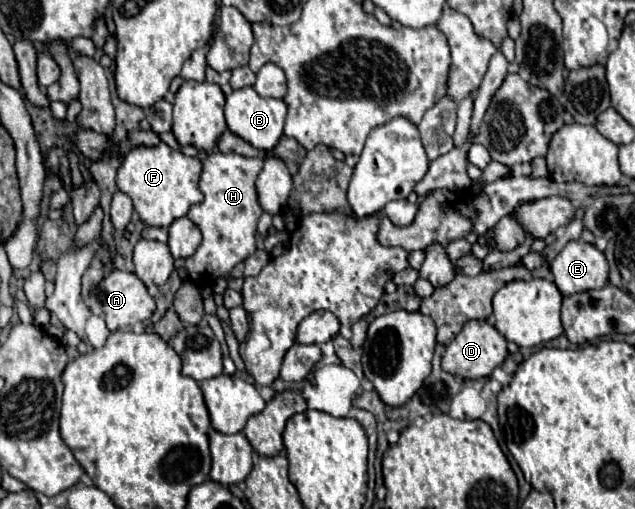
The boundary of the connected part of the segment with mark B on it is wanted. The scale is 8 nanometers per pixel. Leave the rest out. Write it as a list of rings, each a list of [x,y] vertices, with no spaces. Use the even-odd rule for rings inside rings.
[[[253,88],[233,90],[227,96],[225,104],[225,120],[233,134],[247,140],[257,150],[271,150],[277,140],[283,136],[283,122],[287,116],[287,104],[281,98],[263,98]]]

